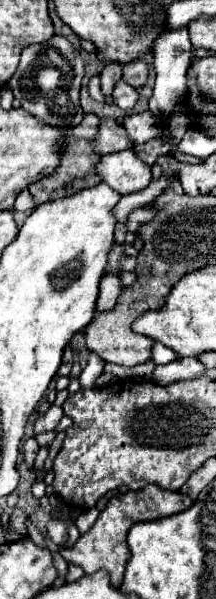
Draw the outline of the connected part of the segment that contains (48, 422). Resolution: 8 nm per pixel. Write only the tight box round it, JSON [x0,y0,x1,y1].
[34,405,64,435]

